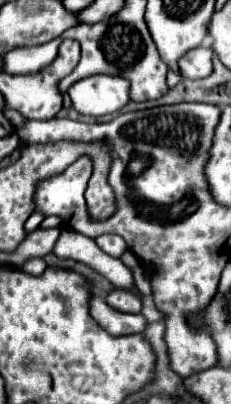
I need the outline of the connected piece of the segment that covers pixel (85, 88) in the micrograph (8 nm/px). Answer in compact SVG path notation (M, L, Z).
M93 75L71 85L69 97L77 113L99 117L115 113L129 103L129 83L121 77Z

